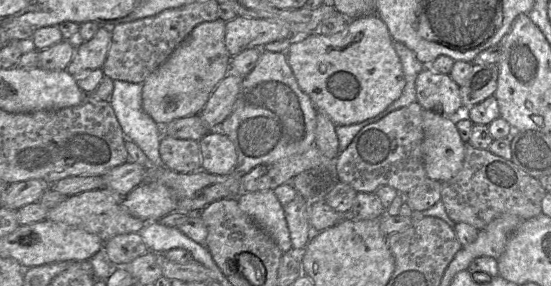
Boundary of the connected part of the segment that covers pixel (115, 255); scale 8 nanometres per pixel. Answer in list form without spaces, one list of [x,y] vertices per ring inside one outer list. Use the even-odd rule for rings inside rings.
[[[138,233],[114,236],[104,243],[104,248],[113,266],[130,263],[149,251]]]

